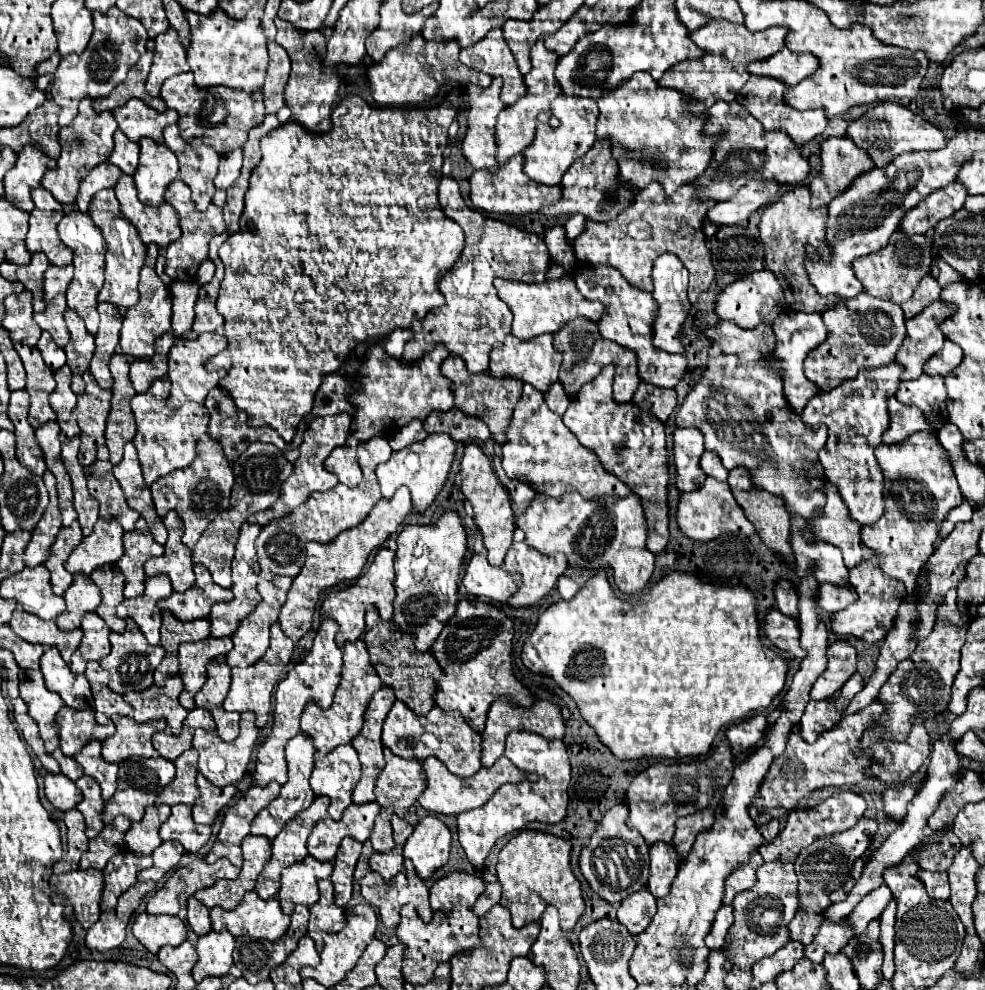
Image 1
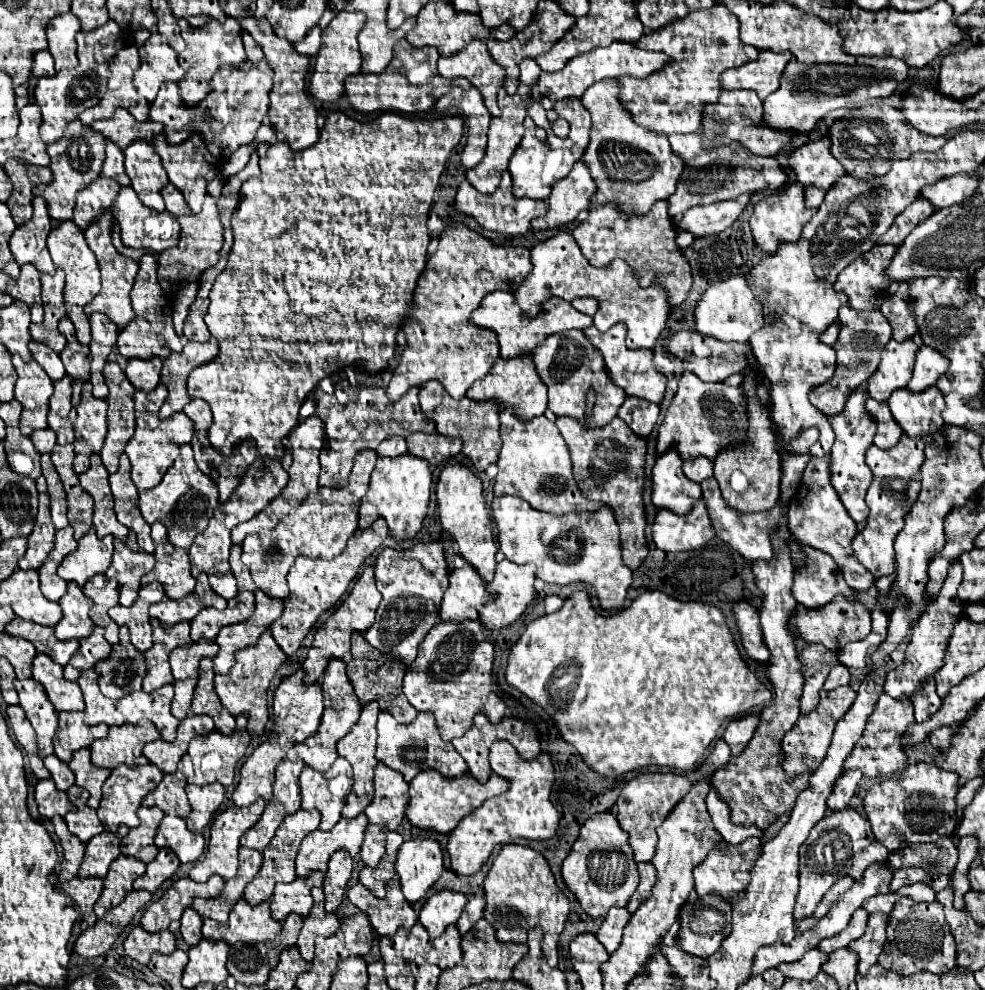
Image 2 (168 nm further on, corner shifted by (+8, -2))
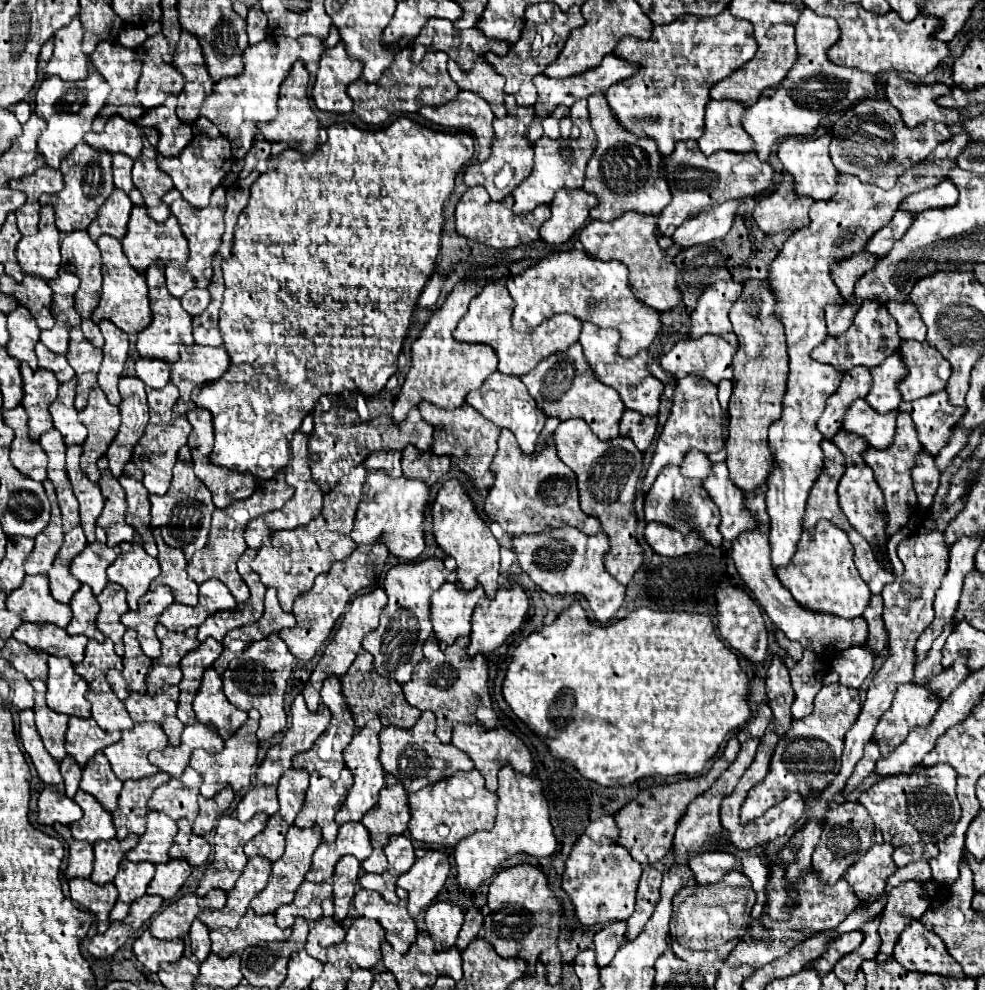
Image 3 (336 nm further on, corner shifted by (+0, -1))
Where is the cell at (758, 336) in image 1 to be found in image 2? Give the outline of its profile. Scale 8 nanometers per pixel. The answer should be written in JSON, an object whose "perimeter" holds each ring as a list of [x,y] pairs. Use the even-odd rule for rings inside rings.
{"perimeter":[[[675,332],[667,342],[667,352],[689,362],[691,372],[699,376],[703,382],[721,382],[731,374],[743,372],[747,368],[745,350],[749,344],[727,344],[719,340],[711,340],[709,336],[701,336],[699,332]]]}

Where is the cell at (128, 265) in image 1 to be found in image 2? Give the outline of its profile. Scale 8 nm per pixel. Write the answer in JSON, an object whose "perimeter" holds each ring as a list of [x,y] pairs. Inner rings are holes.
{"perimeter":[[[105,214],[99,218],[99,222],[91,224],[89,230],[85,232],[85,240],[87,240],[87,246],[91,248],[91,252],[95,254],[97,262],[99,262],[99,270],[101,270],[101,292],[95,296],[95,300],[91,304],[87,304],[85,314],[95,314],[95,312],[107,314],[113,324],[117,324],[119,328],[125,328],[135,318],[129,292],[133,288],[133,280],[139,270],[139,264],[135,260],[119,254],[113,248],[113,244],[111,244],[111,214]]]}

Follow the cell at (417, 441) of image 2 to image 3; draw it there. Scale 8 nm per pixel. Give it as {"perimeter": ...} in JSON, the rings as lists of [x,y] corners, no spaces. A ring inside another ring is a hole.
{"perimeter":[[[405,447],[403,459],[401,459],[403,475],[423,479],[429,485],[435,485],[441,475],[445,475],[451,467],[451,457],[447,455],[435,455],[431,451],[419,451],[417,447]]]}

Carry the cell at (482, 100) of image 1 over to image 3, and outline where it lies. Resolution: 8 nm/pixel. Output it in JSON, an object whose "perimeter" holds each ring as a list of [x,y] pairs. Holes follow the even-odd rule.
{"perimeter":[[[461,91],[453,101],[445,103],[445,105],[439,105],[439,107],[423,107],[419,113],[425,119],[429,119],[429,121],[433,121],[433,123],[437,123],[437,125],[441,125],[445,129],[471,133],[473,139],[475,139],[475,143],[480,148],[477,156],[478,160],[482,162],[490,157],[492,153],[491,144],[494,138],[493,127],[491,127],[491,123],[493,123],[493,111],[491,111],[489,103],[483,101],[479,95],[475,95],[471,91]]]}

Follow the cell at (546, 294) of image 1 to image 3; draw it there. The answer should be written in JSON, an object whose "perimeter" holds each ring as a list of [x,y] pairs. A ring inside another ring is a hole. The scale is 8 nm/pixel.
{"perimeter":[[[489,283],[483,287],[483,291],[471,301],[469,311],[459,321],[455,329],[457,341],[469,341],[469,343],[487,343],[495,349],[499,357],[499,371],[505,375],[525,375],[535,365],[557,351],[567,351],[571,343],[579,341],[579,331],[583,327],[581,319],[575,319],[571,315],[553,315],[551,319],[543,321],[543,325],[535,327],[535,331],[519,333],[513,329],[513,299],[507,291],[507,287],[499,283]]]}

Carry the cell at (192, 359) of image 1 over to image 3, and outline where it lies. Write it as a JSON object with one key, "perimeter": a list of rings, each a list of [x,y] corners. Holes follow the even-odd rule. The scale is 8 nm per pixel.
{"perimeter":[[[181,347],[181,359],[171,364],[171,382],[179,385],[181,401],[189,403],[189,393],[195,385],[219,379],[229,367],[225,347]]]}

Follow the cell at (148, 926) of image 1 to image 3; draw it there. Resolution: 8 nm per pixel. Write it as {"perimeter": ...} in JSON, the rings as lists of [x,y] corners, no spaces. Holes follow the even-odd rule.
{"perimeter":[[[143,931],[143,935],[139,939],[135,939],[133,943],[133,953],[137,955],[137,959],[153,973],[157,973],[159,963],[163,961],[177,961],[183,955],[183,941],[175,939],[175,941],[161,941],[161,939],[153,939],[151,931]]]}

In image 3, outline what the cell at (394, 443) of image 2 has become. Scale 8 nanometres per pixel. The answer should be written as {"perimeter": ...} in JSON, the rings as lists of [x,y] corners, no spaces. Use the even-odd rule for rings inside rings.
{"perimeter":[[[381,451],[381,453],[371,453],[365,459],[365,467],[369,471],[373,469],[385,469],[393,477],[401,475],[401,453],[397,451]]]}

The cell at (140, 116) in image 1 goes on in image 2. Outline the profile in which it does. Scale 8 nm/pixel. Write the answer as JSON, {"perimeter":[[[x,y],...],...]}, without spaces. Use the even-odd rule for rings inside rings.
{"perimeter":[[[117,108],[109,120],[93,122],[91,128],[103,134],[107,140],[115,142],[121,150],[125,150],[135,140],[151,142],[163,130],[159,122],[137,122],[125,108]]]}

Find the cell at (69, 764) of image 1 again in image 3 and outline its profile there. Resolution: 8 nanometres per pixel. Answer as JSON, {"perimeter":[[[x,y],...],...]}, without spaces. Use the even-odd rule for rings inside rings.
{"perimeter":[[[67,755],[63,761],[59,761],[59,765],[61,765],[61,775],[63,775],[63,779],[65,779],[67,797],[73,797],[73,795],[77,793],[77,789],[79,789],[81,769],[79,769],[79,765],[75,763],[75,759],[71,759],[69,755]]]}

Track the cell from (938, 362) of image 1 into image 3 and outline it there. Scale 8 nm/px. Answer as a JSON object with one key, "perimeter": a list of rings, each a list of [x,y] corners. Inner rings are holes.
{"perimeter":[[[903,341],[901,353],[909,367],[907,377],[899,383],[903,401],[915,401],[945,389],[951,365],[943,355],[939,355],[939,351],[935,351],[935,347],[927,341]]]}

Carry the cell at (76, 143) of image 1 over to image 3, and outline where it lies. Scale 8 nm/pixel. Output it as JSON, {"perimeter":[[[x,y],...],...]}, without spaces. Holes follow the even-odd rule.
{"perimeter":[[[77,143],[75,149],[63,159],[63,181],[65,189],[57,195],[43,197],[41,205],[53,205],[57,213],[57,229],[63,233],[71,233],[77,229],[87,229],[89,223],[95,219],[97,209],[105,203],[113,189],[113,175],[111,175],[111,155],[105,151],[95,151],[95,147],[87,147],[87,143]]]}

